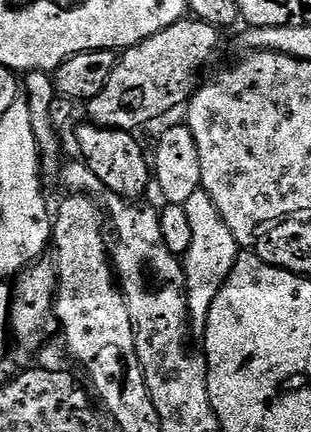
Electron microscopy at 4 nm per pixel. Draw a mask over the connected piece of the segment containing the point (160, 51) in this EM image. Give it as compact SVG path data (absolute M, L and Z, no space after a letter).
M183 17L168 29L160 29L152 37L140 41L134 47L125 48L118 55L118 65L112 69L112 77L104 81L104 89L96 93L86 104L85 118L97 127L115 127L121 131L137 132L137 127L146 127L153 119L169 113L173 107L181 108L195 90L194 70L218 47L219 28L193 17Z

